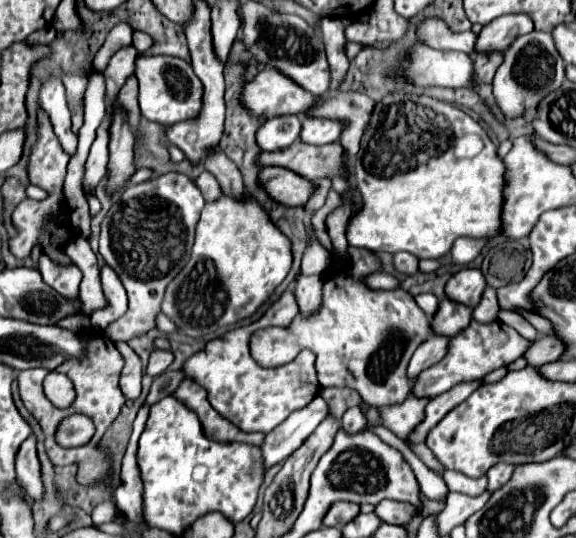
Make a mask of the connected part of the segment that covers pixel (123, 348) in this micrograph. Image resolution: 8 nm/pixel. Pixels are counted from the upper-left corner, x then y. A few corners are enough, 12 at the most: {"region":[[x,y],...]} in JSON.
{"region":[[128,344],[118,350],[126,362],[120,378],[126,398],[140,394],[142,360]]}

